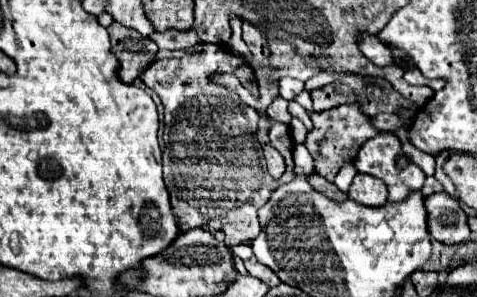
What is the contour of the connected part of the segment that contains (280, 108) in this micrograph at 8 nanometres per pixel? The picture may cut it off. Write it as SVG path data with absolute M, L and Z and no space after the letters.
M276 97L272 101L272 105L266 109L266 115L274 121L284 123L284 125L290 125L290 121L292 121L292 115L288 113L288 101L282 99L282 97Z

